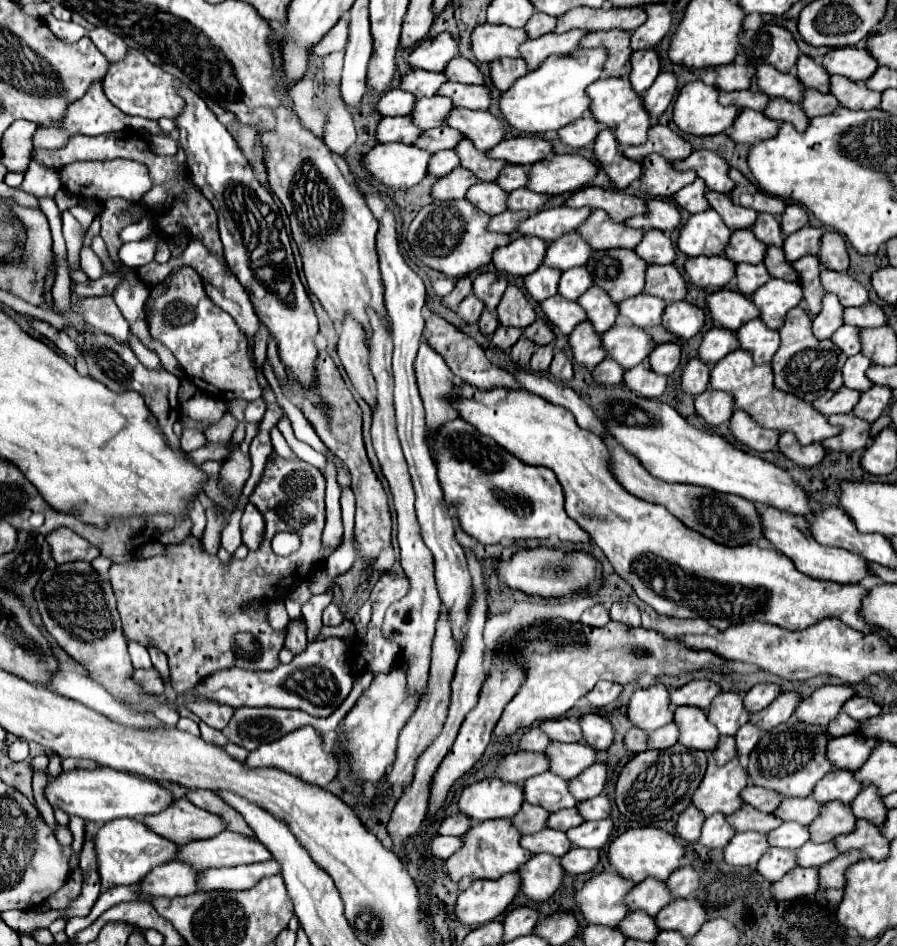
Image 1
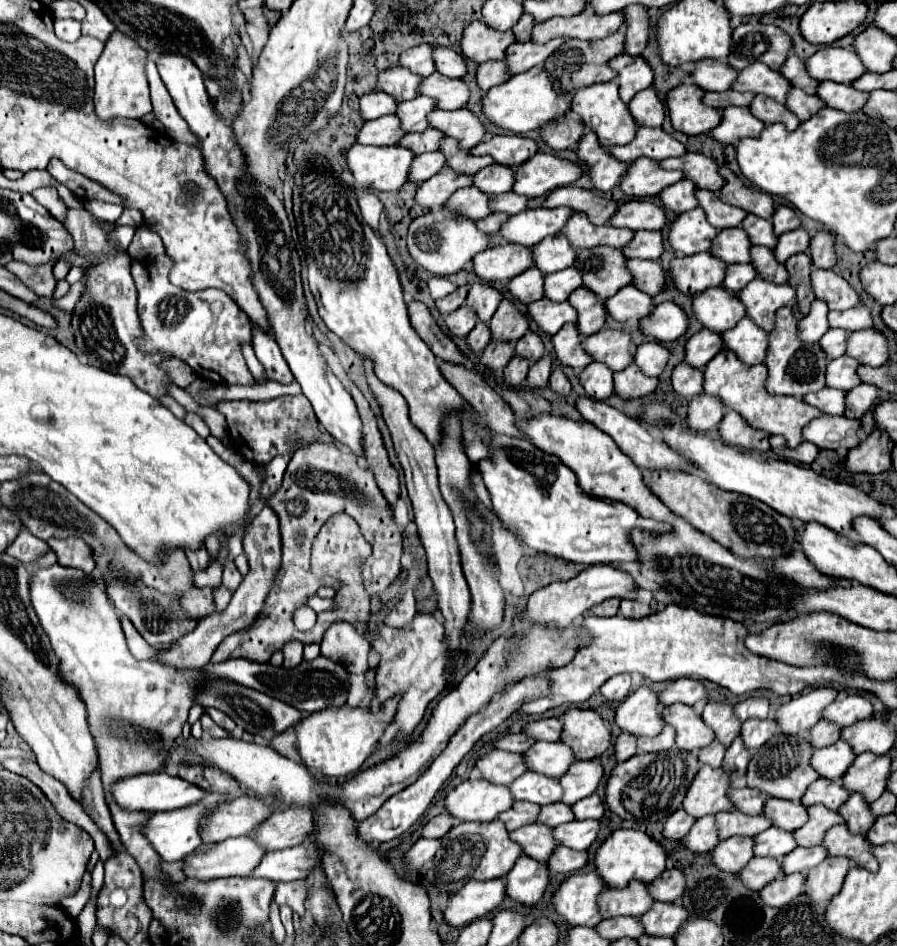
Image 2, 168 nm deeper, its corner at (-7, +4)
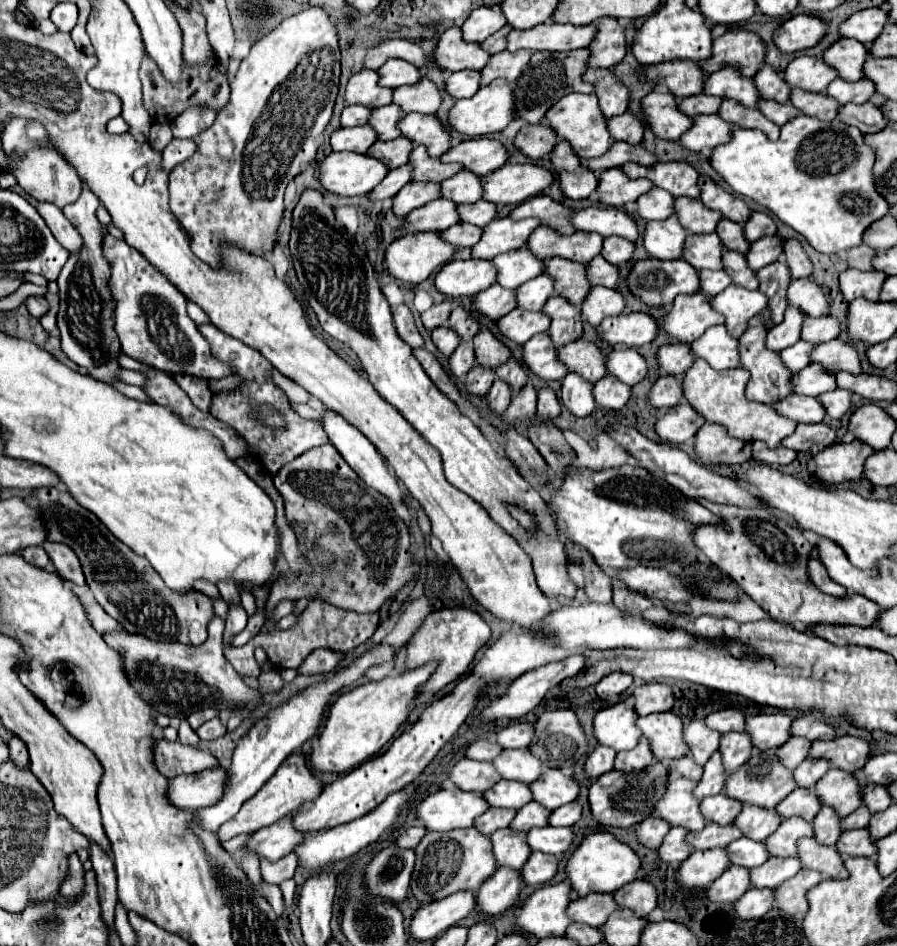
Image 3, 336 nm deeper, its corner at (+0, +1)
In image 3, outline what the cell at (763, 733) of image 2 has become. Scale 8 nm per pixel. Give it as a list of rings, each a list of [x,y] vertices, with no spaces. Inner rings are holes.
[[[725,733],[721,735],[721,743],[719,743],[719,753],[723,759],[723,769],[727,773],[737,771],[749,757],[751,757],[751,743],[749,743],[749,735],[743,733]]]

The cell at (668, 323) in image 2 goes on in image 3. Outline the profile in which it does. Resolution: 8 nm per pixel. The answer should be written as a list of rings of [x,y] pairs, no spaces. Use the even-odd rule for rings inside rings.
[[[621,313],[603,319],[597,327],[597,335],[611,347],[641,347],[655,339],[657,323],[647,313]]]

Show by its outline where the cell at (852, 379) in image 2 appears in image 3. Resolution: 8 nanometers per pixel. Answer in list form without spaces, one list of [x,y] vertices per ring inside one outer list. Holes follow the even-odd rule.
[[[809,365],[803,371],[791,375],[791,387],[793,393],[797,395],[809,395],[809,397],[817,397],[821,393],[833,391],[837,387],[835,383],[835,375],[829,375],[829,371],[825,371],[823,367]]]

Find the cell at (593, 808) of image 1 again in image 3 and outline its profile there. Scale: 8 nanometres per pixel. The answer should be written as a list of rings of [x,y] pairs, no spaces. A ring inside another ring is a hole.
[[[577,801],[561,805],[561,809],[549,815],[549,825],[553,827],[571,827],[581,819],[581,805]]]

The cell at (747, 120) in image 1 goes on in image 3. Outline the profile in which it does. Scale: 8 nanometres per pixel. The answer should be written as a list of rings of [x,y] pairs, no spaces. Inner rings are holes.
[[[697,115],[693,117],[691,129],[687,129],[679,143],[689,151],[707,151],[729,141],[733,125],[719,119],[719,115]]]

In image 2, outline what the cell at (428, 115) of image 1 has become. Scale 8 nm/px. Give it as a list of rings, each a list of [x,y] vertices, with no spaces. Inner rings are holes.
[[[418,96],[408,102],[400,102],[400,110],[396,110],[396,116],[400,116],[404,128],[408,132],[424,132],[428,124],[428,114],[436,108],[436,100],[428,96]]]

